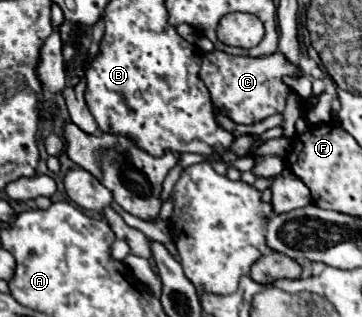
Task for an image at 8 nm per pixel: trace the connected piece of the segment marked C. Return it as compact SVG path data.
M212 50L202 56L200 78L206 84L214 112L226 114L232 122L238 124L256 124L272 114L282 114L286 108L286 98L290 96L290 86L284 84L284 76L302 76L298 66L286 62L280 52L274 52L266 58L250 58L250 56L230 56L220 50Z

